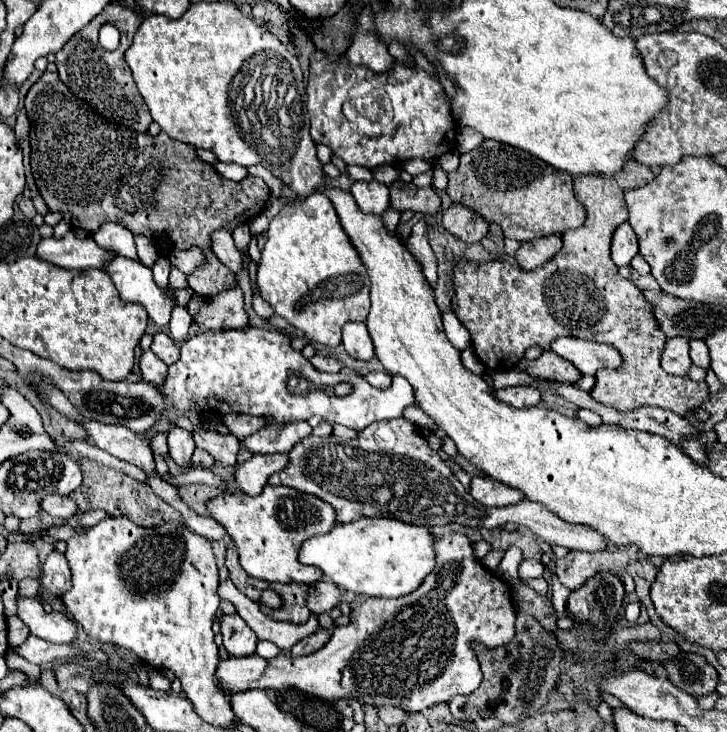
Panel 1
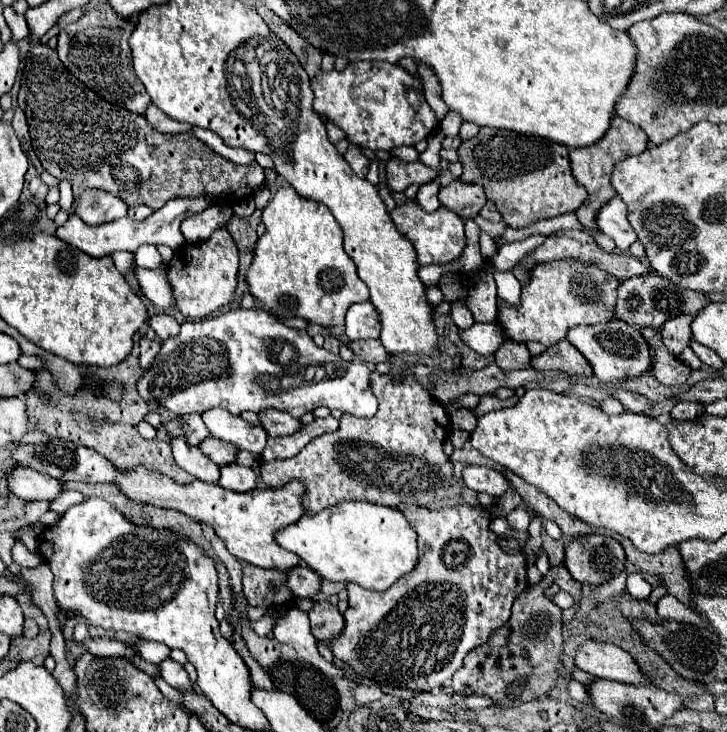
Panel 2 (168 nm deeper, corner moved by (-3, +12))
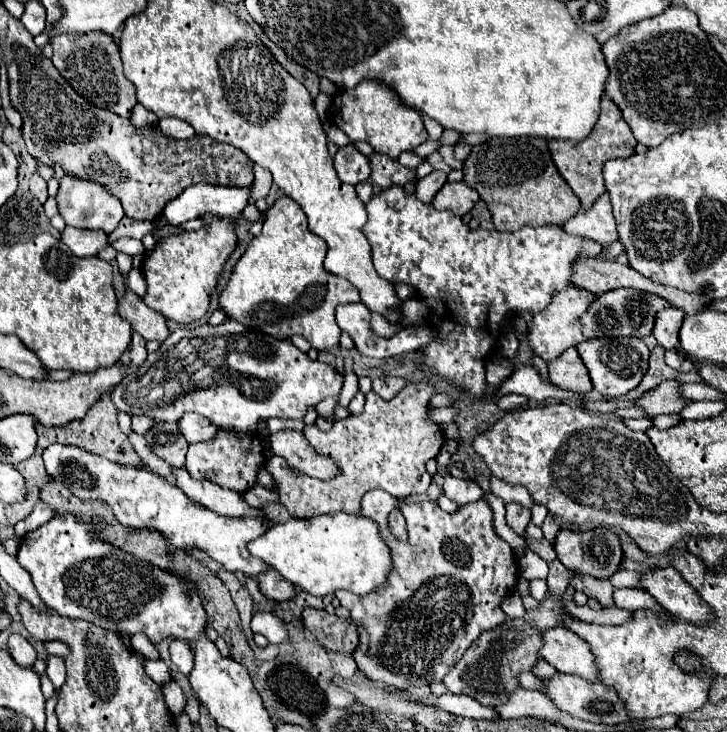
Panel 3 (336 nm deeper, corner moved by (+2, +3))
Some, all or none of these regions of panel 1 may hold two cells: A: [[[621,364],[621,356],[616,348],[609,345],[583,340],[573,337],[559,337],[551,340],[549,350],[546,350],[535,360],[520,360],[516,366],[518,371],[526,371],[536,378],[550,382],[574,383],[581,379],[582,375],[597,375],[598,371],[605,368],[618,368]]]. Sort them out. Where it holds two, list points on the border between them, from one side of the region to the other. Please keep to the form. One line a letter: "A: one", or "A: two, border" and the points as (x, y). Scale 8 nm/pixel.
A: two, border (548, 350), (554, 351), (570, 361), (581, 375)

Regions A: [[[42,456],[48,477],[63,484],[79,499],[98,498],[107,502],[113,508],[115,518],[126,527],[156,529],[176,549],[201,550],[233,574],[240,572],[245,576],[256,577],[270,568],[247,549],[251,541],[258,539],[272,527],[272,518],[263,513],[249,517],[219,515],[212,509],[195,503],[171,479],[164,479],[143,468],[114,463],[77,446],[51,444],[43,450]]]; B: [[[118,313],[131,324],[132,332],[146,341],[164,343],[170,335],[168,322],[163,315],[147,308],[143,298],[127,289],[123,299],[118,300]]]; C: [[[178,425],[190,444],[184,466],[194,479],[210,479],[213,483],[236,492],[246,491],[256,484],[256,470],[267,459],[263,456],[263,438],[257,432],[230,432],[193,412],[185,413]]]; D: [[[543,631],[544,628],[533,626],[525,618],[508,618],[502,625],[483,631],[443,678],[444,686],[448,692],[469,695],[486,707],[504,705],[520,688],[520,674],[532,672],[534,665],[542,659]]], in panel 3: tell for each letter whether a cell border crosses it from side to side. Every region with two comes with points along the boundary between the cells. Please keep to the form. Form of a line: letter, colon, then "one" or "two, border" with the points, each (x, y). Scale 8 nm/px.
A: one
B: one
C: two, border (220, 428), (212, 440), (190, 444)
D: one

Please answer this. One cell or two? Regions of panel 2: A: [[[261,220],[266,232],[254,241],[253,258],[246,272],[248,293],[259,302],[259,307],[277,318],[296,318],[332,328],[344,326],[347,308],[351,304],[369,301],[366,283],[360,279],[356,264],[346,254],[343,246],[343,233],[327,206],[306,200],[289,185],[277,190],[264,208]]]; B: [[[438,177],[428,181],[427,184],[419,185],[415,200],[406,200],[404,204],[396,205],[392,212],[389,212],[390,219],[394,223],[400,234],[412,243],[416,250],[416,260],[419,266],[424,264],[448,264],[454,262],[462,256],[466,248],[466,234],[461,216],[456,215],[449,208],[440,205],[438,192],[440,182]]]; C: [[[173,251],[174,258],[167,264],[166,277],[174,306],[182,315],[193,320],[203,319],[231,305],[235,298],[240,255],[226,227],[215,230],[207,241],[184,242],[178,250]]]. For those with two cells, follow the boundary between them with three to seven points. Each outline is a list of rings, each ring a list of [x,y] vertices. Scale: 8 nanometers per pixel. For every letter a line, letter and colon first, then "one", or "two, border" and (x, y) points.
A: one
B: two, border (415, 199), (426, 211), (433, 211), (440, 205)
C: one

